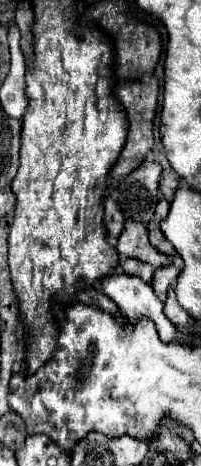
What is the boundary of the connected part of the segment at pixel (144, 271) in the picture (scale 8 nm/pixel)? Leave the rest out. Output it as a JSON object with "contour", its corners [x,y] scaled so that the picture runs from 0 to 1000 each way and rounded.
{"contour":[[[622,556],[622,560],[612,560],[612,582],[622,582],[632,590],[692,594],[692,599],[721,603],[721,607],[751,607],[771,577],[761,577],[751,569],[692,560],[692,556]]]}

